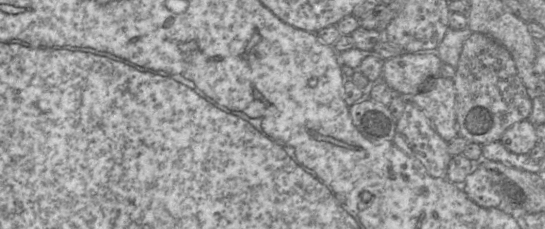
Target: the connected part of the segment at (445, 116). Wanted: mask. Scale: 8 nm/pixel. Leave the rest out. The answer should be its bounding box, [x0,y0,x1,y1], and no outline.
[406,76,459,143]

